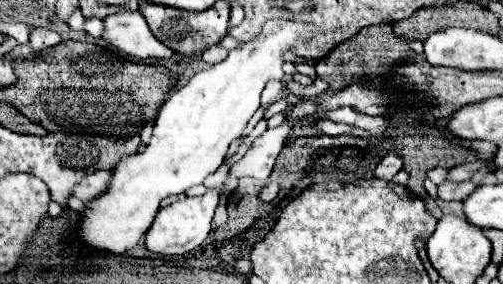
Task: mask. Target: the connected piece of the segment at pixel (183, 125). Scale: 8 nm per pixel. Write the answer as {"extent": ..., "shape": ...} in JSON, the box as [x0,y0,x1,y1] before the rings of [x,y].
{"extent":[75,19,315,255],"shape":[[[283,19],[267,21],[263,27],[263,33],[257,39],[243,43],[241,49],[229,51],[229,57],[225,61],[199,71],[183,89],[177,89],[161,105],[159,115],[153,125],[151,141],[145,145],[145,149],[121,159],[113,167],[109,187],[93,201],[85,201],[85,211],[81,213],[81,223],[77,227],[75,239],[97,253],[113,253],[113,255],[129,253],[139,243],[139,239],[145,235],[149,225],[153,223],[159,211],[159,203],[165,197],[179,195],[179,193],[185,193],[193,185],[201,185],[205,177],[211,175],[223,163],[229,143],[241,135],[247,121],[259,109],[259,97],[267,81],[283,79],[283,69],[281,69],[285,63],[283,55],[289,53],[291,45],[303,43],[305,37],[313,37],[313,35],[315,35],[315,27],[305,25],[305,23],[283,21]]]}

